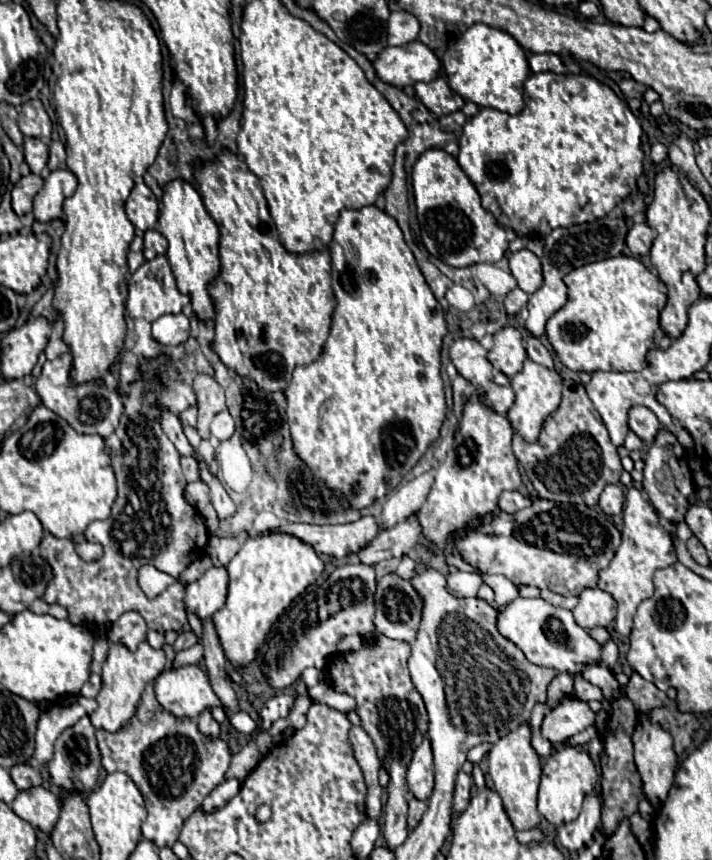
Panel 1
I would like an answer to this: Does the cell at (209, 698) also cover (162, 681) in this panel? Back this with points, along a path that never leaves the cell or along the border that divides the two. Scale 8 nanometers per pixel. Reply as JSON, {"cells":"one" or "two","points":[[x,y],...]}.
{"cells":"one","points":[[186,691]]}

